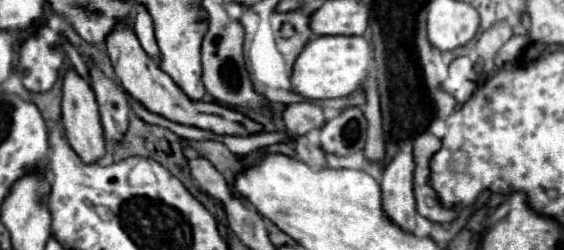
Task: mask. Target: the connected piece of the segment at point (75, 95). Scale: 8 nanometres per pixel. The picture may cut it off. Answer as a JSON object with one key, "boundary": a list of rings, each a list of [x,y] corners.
{"boundary":[[[70,68],[64,74],[64,84],[62,84],[62,126],[68,144],[72,150],[84,160],[84,162],[96,162],[102,156],[106,156],[106,140],[102,138],[102,122],[98,114],[98,104],[92,86],[76,74],[74,68]]]}

